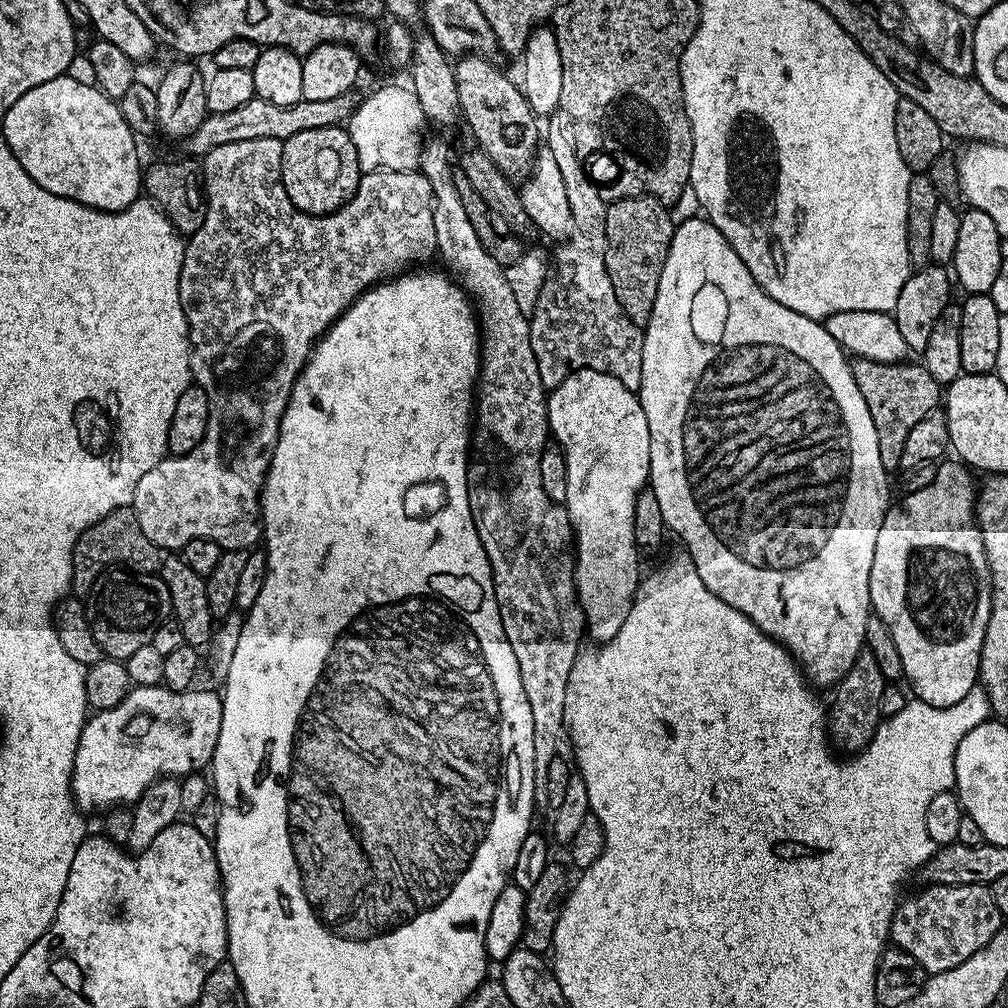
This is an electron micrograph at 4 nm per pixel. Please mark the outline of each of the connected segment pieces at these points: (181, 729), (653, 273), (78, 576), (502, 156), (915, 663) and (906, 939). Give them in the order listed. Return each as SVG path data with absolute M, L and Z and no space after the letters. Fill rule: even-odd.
M136 686L122 702L118 702L118 706L89 715L80 735L72 771L72 795L76 797L77 808L91 814L95 808L108 810L113 806L132 806L158 779L185 778L199 768L207 769L222 730L224 701L219 691L207 692L199 688L172 692L163 686Z
M627 196L624 199L611 201L606 212L607 248L604 251L607 273L614 289L614 296L622 307L623 313L630 322L639 328L647 327L650 314L653 312L654 298L657 297L658 281L673 240L675 219L672 220L669 207L653 196Z
M131 507L119 508L106 518L94 522L78 539L72 551L72 592L77 597L87 597L92 591L94 582L105 572L123 566L134 572L159 573L162 563L162 549L146 534L142 534L142 526L138 526L138 518Z
M465 54L455 61L460 114L476 139L473 140L475 147L481 148L508 179L524 180L532 173L540 144L536 112L525 98L523 89L488 60L491 59L480 54Z
M963 463L940 464L934 482L930 486L922 486L922 490L901 495L901 500L891 505L884 515L882 526L878 530L878 542L874 542L874 566L870 566L870 602L872 612L879 616L890 630L894 638L894 646L898 646L898 654L902 658L904 667L903 679L908 680L907 687L912 687L911 695L917 700L926 702L930 706L945 708L954 706L954 702L962 702L970 690L977 687L980 679L980 659L982 658L982 642L986 638L986 626L990 622L992 609L992 579L990 566L986 562L986 550L982 546L980 525L976 523L977 489L972 488L973 473Z
M928 884L925 892L917 896L908 896L899 901L896 912L892 915L892 931L890 940L893 945L906 950L924 968L925 973L954 970L954 966L962 966L970 954L978 954L990 938L1002 926L1002 917L998 906L994 904L994 894L986 884L978 886L946 886L945 884Z

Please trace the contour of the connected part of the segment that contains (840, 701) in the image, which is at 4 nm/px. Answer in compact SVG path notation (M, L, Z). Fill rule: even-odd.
M867 650L861 651L854 666L850 666L850 670L846 670L844 677L835 685L836 705L830 708L830 719L827 721L831 743L841 753L844 751L848 752L844 754L860 754L867 744L871 744L876 727L882 719L878 706L885 686L886 681L878 662L874 662Z

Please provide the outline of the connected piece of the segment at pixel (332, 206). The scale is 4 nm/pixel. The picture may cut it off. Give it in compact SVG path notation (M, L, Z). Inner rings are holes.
M347 127L302 130L294 138L284 141L280 177L290 202L311 216L326 216L336 212L358 190L361 178L358 150L350 138Z

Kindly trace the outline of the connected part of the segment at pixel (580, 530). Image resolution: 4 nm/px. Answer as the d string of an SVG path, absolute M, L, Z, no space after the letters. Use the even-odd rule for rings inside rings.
M583 368L577 372L571 372L558 387L547 393L547 397L548 431L554 437L555 443L560 445L566 460L566 498L562 503L568 509L576 549L576 599L580 601L580 609L584 611L587 635L593 636L596 642L607 642L616 637L618 630L622 630L622 622L626 622L626 614L630 614L630 606L634 602L636 589L639 588L642 579L641 557L636 551L636 543L634 542L634 502L638 498L638 494L645 491L650 480L648 475L650 470L650 426L646 426L646 414L640 405L639 395L626 390L626 386L622 386L622 382L618 382L618 378L614 378L610 374L602 374L598 370Z

